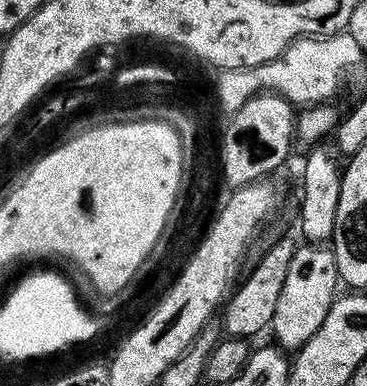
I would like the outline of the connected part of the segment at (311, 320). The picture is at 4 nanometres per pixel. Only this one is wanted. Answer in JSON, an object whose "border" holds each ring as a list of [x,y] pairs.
{"border":[[[325,245],[298,246],[295,257],[291,257],[291,266],[287,272],[283,289],[279,293],[279,302],[275,305],[275,317],[271,332],[276,346],[286,353],[296,353],[319,330],[326,320],[327,311],[338,294],[339,276],[337,262],[332,250]]]}

